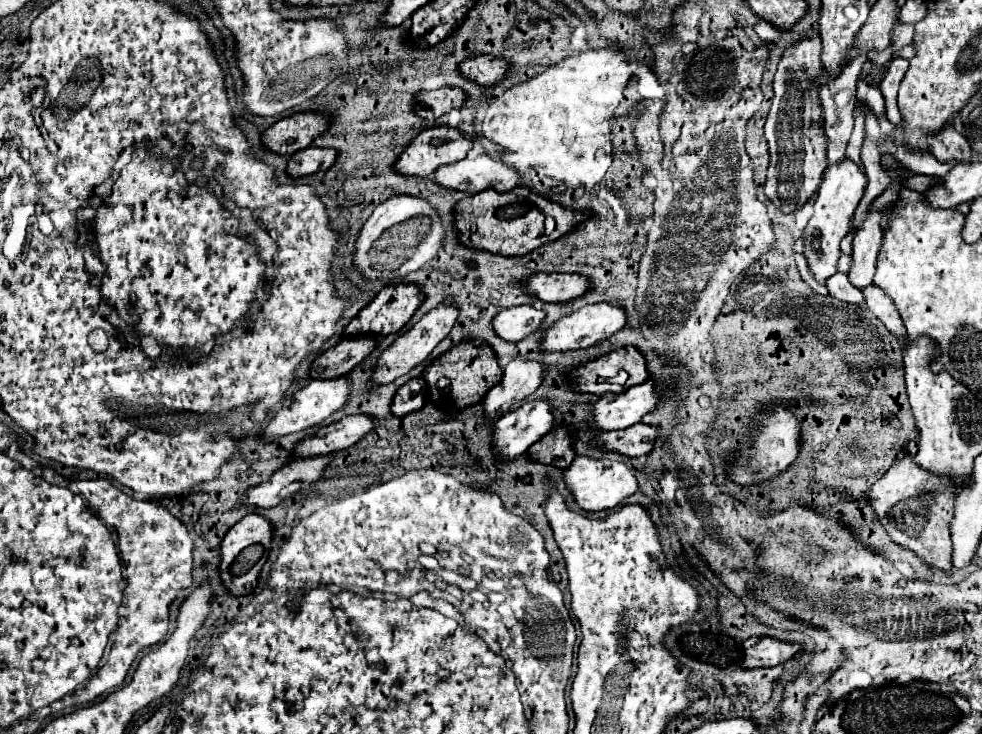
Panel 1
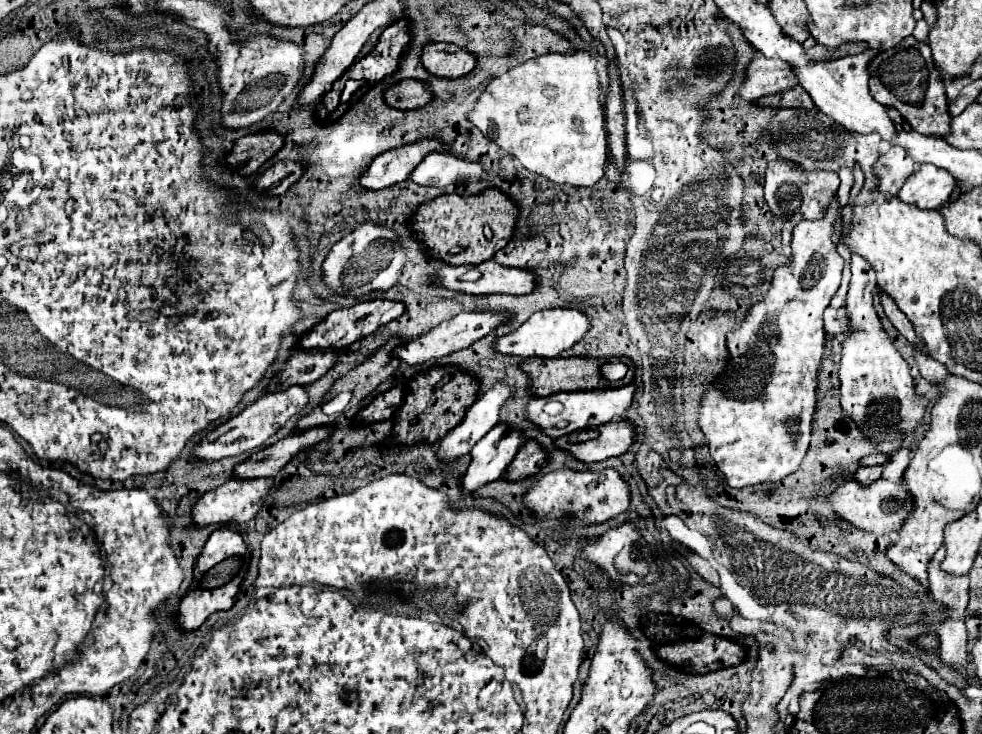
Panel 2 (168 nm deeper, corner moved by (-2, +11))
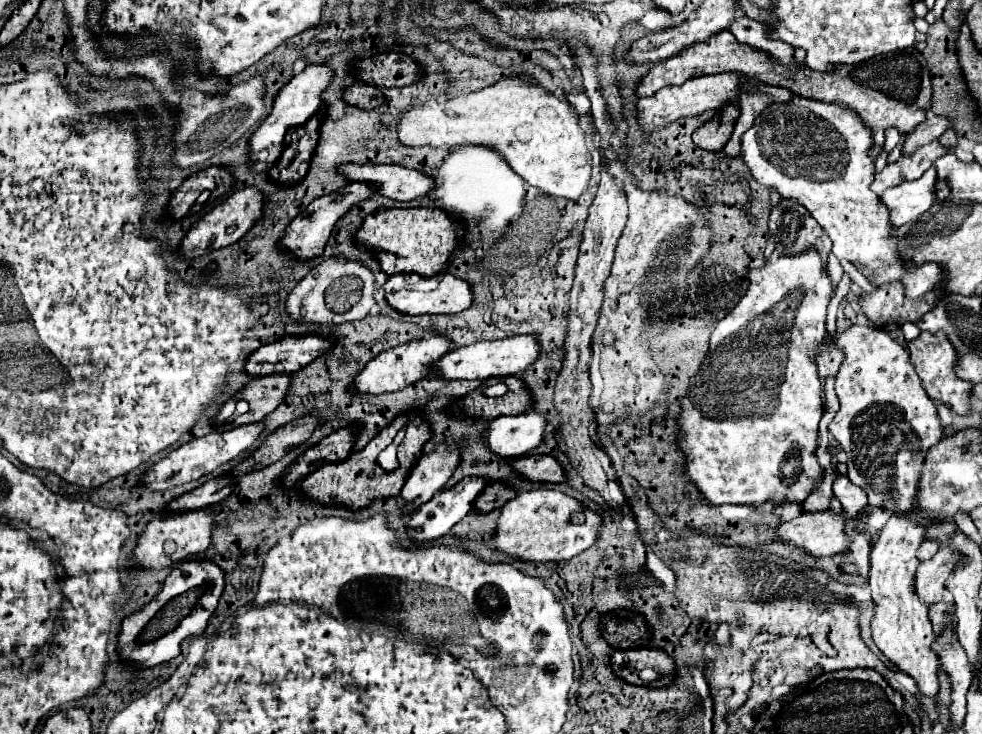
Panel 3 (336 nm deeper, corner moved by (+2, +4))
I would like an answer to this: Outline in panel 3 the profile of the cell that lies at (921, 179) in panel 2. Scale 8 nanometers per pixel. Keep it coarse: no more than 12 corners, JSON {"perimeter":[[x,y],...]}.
{"perimeter":[[935,169],[891,187],[881,201],[895,227],[911,223],[937,199]]}

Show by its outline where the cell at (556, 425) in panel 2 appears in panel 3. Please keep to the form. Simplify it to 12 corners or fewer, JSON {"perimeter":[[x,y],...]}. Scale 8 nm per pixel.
{"perimeter":[[537,411],[497,417],[487,443],[519,457],[543,443],[547,417]]}

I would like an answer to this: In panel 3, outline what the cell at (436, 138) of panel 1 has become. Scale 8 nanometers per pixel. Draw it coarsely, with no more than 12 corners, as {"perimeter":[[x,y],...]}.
{"perimeter":[[351,181],[315,199],[281,247],[301,261],[321,255],[335,223],[375,185]]}

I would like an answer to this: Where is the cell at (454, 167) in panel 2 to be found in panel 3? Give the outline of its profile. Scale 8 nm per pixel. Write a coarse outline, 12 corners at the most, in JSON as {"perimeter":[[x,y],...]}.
{"perimeter":[[341,165],[347,181],[373,183],[383,197],[413,201],[435,179],[403,165]]}

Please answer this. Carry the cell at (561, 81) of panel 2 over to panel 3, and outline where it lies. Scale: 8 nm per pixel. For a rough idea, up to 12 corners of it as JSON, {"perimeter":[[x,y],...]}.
{"perimeter":[[531,73],[407,107],[409,147],[491,147],[579,199],[595,131]]}

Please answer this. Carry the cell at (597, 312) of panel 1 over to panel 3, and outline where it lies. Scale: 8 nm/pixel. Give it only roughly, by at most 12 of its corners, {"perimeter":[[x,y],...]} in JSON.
{"perimeter":[[537,335],[457,347],[435,365],[447,379],[517,375],[541,355]]}

